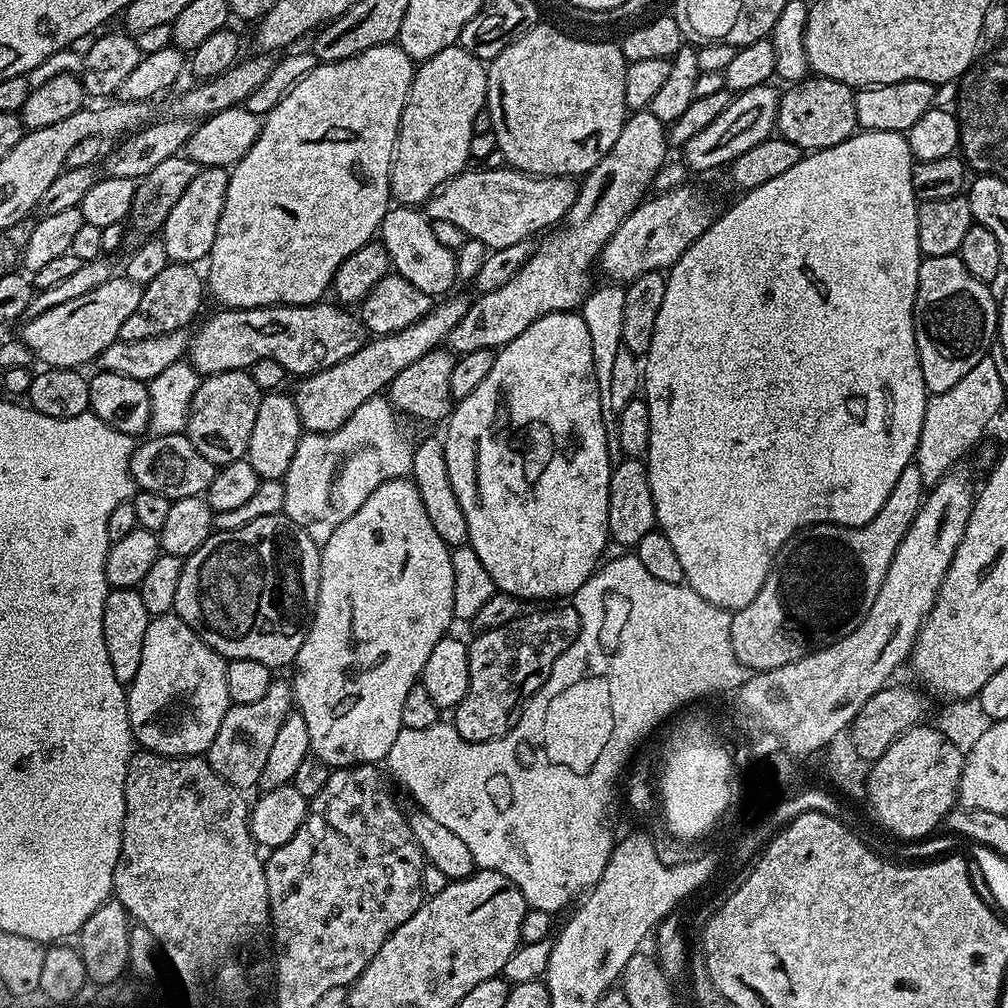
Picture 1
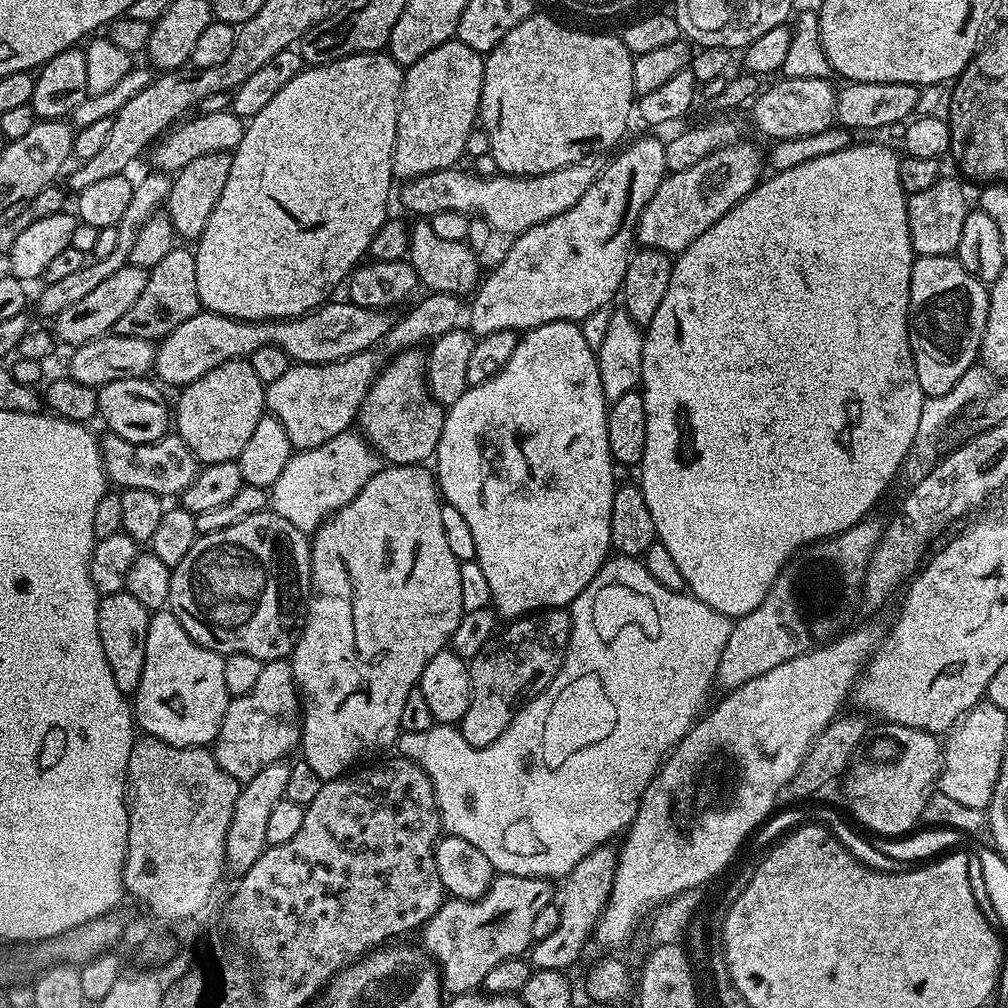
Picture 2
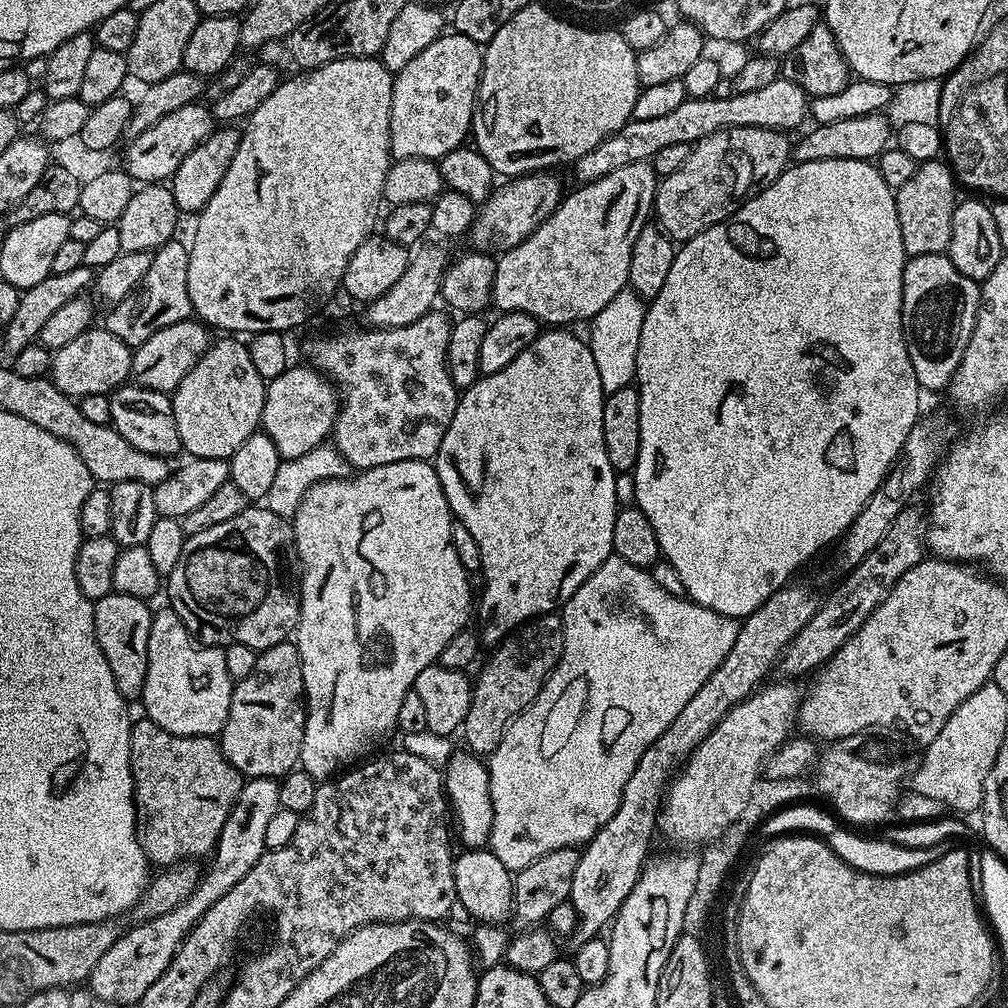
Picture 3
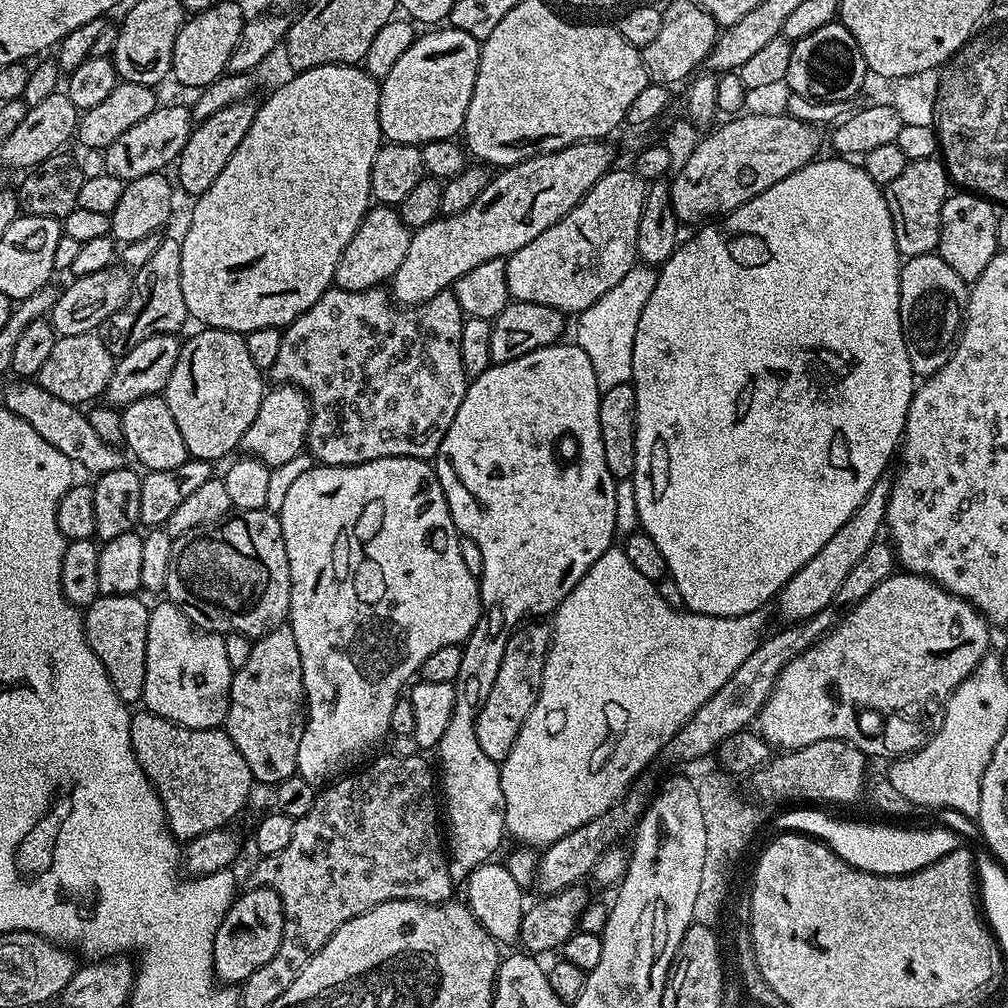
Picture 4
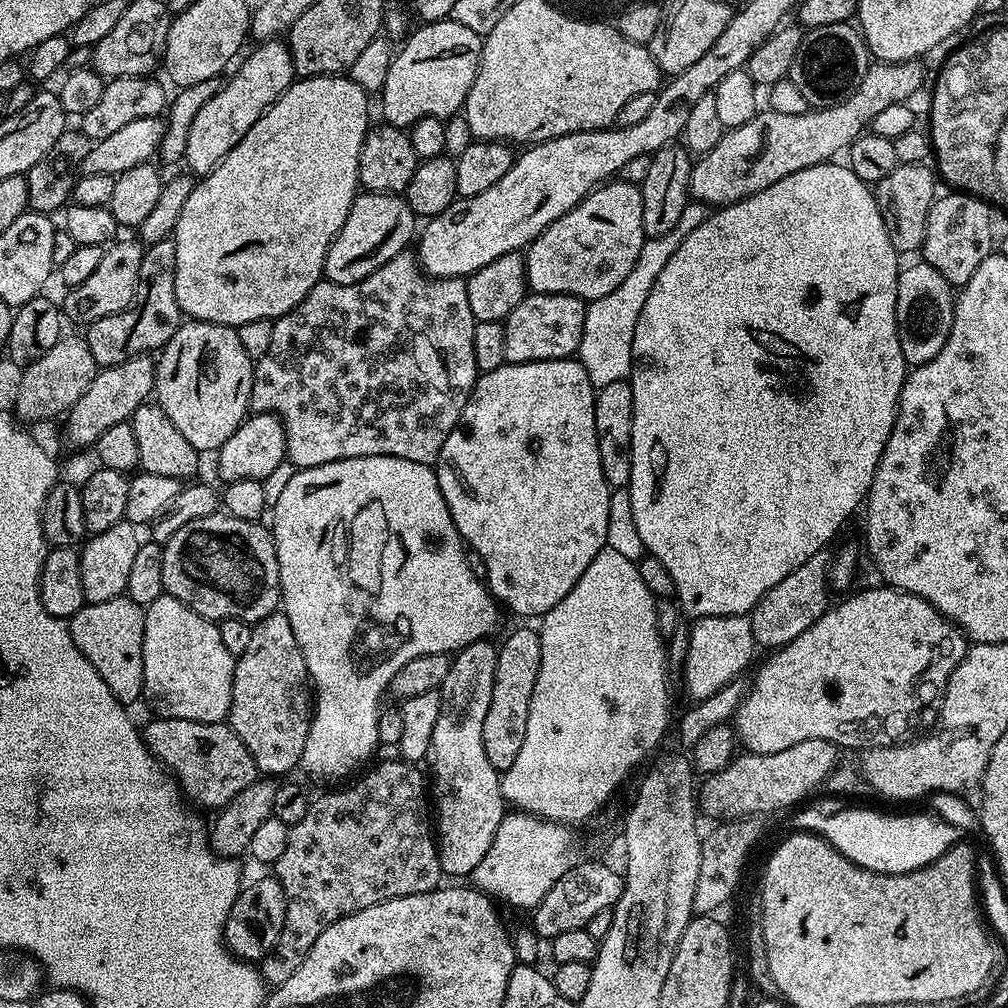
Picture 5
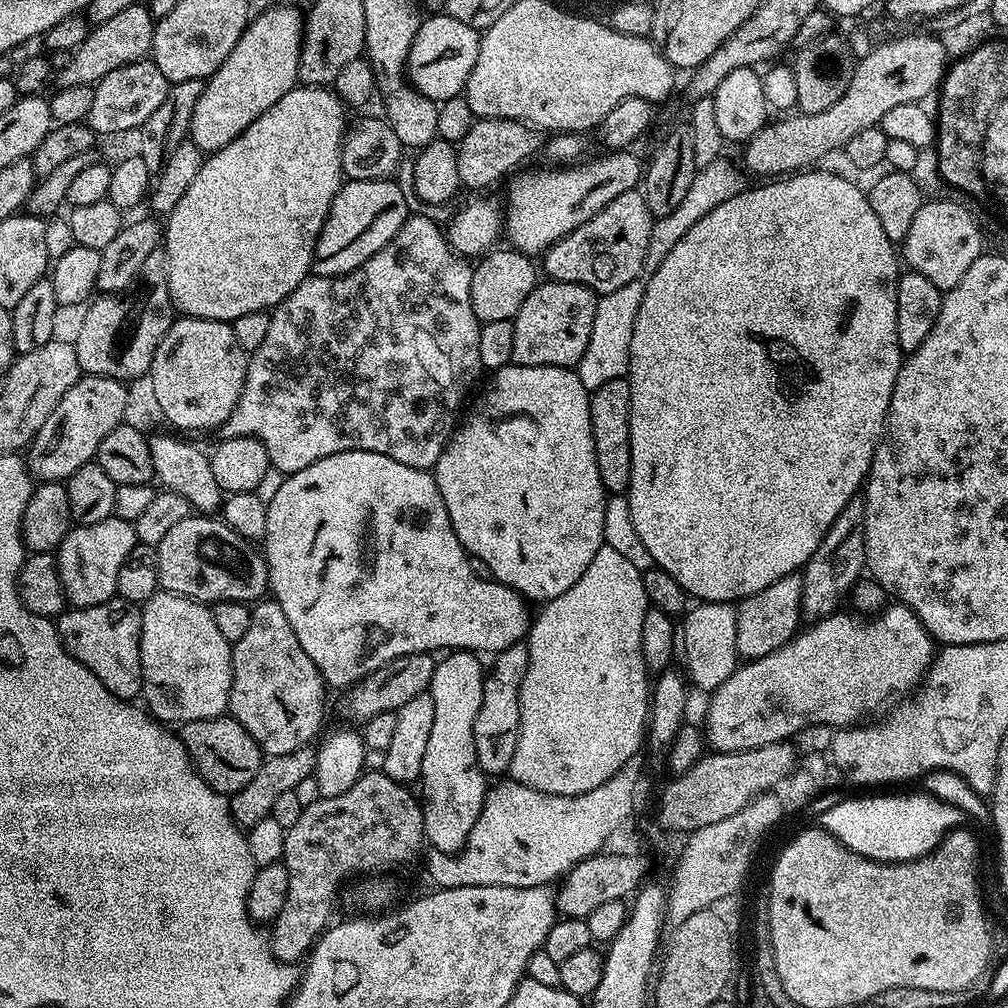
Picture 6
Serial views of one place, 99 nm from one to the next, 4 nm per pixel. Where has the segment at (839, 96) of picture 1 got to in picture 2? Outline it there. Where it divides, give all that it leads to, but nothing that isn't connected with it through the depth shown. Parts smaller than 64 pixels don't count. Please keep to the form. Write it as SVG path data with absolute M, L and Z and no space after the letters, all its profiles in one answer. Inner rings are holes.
M780 78L777 84L772 84L768 89L761 91L751 101L752 120L756 128L764 136L769 136L769 141L775 142L786 138L802 138L806 134L818 134L822 130L833 127L836 124L836 93L832 88L831 79L822 78Z

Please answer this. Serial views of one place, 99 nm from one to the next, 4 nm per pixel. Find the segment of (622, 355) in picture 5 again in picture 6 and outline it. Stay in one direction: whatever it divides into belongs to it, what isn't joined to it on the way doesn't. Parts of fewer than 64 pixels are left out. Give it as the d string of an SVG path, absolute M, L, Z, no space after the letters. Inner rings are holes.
M727 158L710 162L710 166L705 168L697 168L694 182L690 182L690 190L686 190L682 203L678 205L678 210L670 210L670 214L659 217L653 223L650 246L646 250L644 259L645 273L650 274L654 270L658 270L662 258L671 256L673 250L680 247L682 237L690 230L690 226L703 224L704 220L712 215L715 208L722 206L722 202L730 202L730 198L734 198L734 194L744 191L746 187L745 173L739 167L737 168ZM637 278L626 282L626 286L618 286L618 290L603 293L597 299L590 342L586 342L586 354L582 354L579 364L574 369L589 394L598 390L598 386L606 386L606 382L627 377L634 318L638 318L638 306L642 306L642 294L646 294L647 285L647 279Z

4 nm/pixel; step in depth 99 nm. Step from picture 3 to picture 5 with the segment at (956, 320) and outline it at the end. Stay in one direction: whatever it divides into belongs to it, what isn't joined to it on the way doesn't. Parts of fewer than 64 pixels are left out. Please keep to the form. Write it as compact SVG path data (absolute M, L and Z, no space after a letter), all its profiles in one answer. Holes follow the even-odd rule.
M923 262L904 264L898 278L898 294L896 295L896 325L898 326L898 342L902 346L904 363L908 366L925 364L946 346L946 338L950 338L950 330L954 322L956 296L954 286L934 266Z

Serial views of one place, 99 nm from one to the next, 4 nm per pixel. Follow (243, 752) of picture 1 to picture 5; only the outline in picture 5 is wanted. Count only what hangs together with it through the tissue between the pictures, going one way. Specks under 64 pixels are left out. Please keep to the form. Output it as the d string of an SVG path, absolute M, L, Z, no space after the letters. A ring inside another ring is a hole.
M284 611L271 612L269 616L252 625L250 643L241 656L235 657L235 661L232 705L226 722L234 730L234 734L242 738L246 750L250 750L250 758L254 758L257 773L268 778L284 778L280 776L301 767L300 755L306 746L314 707L314 696L310 691L306 670L306 658L302 658L298 638L294 638L294 630L290 630L290 618L286 618Z

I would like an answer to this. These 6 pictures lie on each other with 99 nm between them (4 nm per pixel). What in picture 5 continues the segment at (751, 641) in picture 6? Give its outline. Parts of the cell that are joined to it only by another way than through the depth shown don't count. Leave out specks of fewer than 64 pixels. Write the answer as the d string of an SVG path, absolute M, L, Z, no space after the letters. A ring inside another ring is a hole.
M827 551L814 554L798 570L794 570L778 586L774 586L756 603L756 607L750 613L752 621L752 633L757 645L762 649L775 650L783 648L798 634L810 630L810 626L830 607L830 585L828 581L828 567L830 556Z

